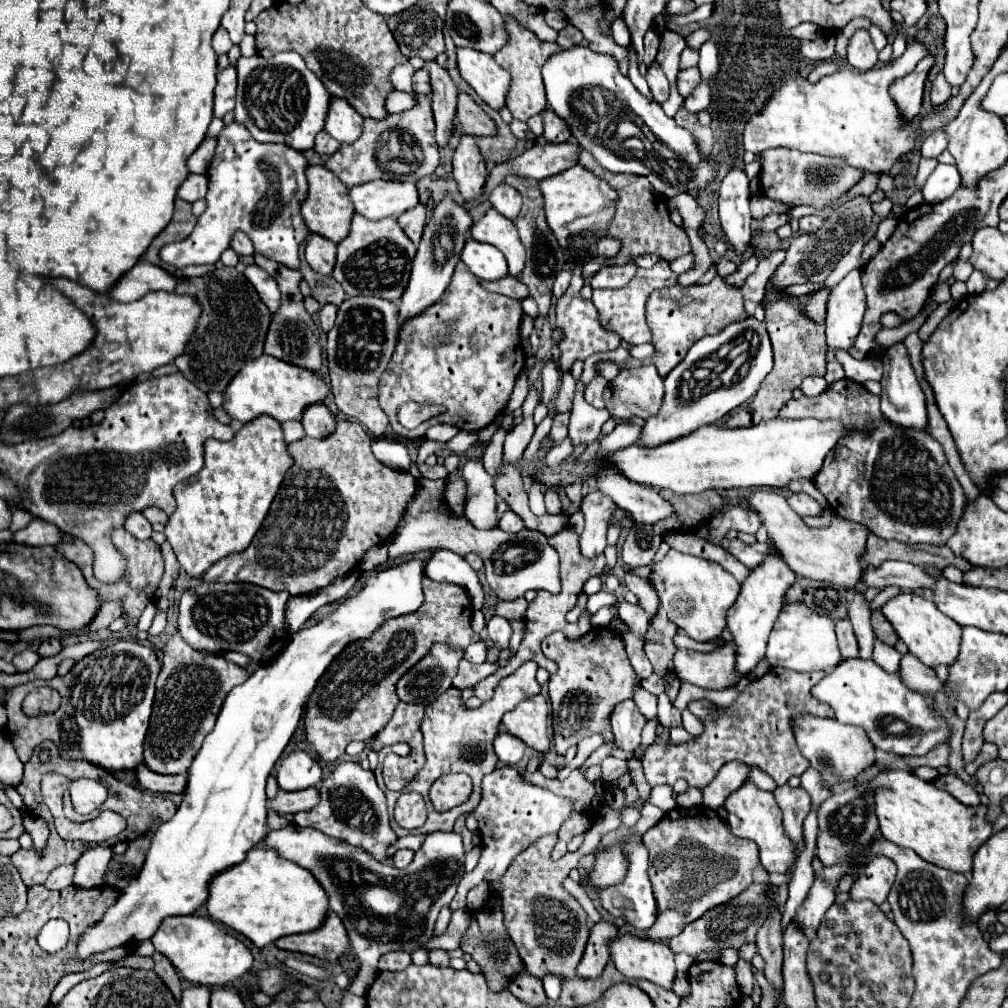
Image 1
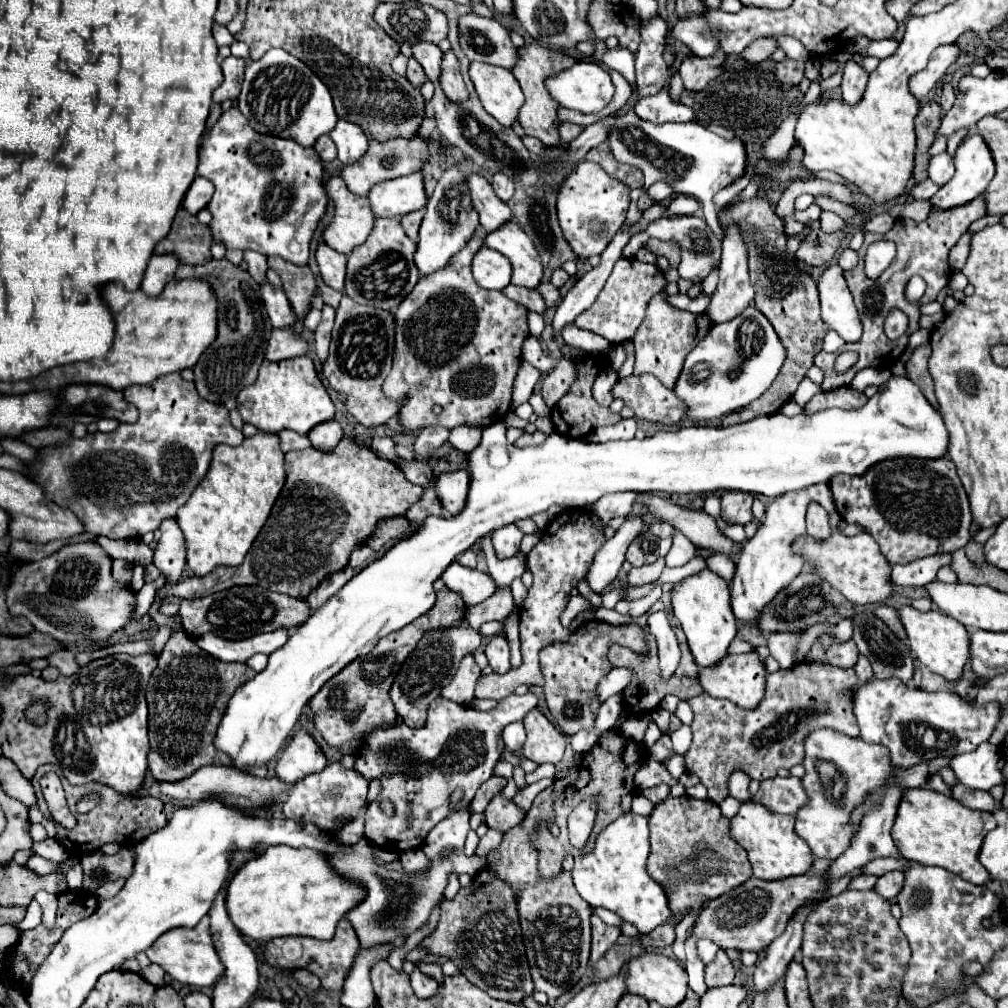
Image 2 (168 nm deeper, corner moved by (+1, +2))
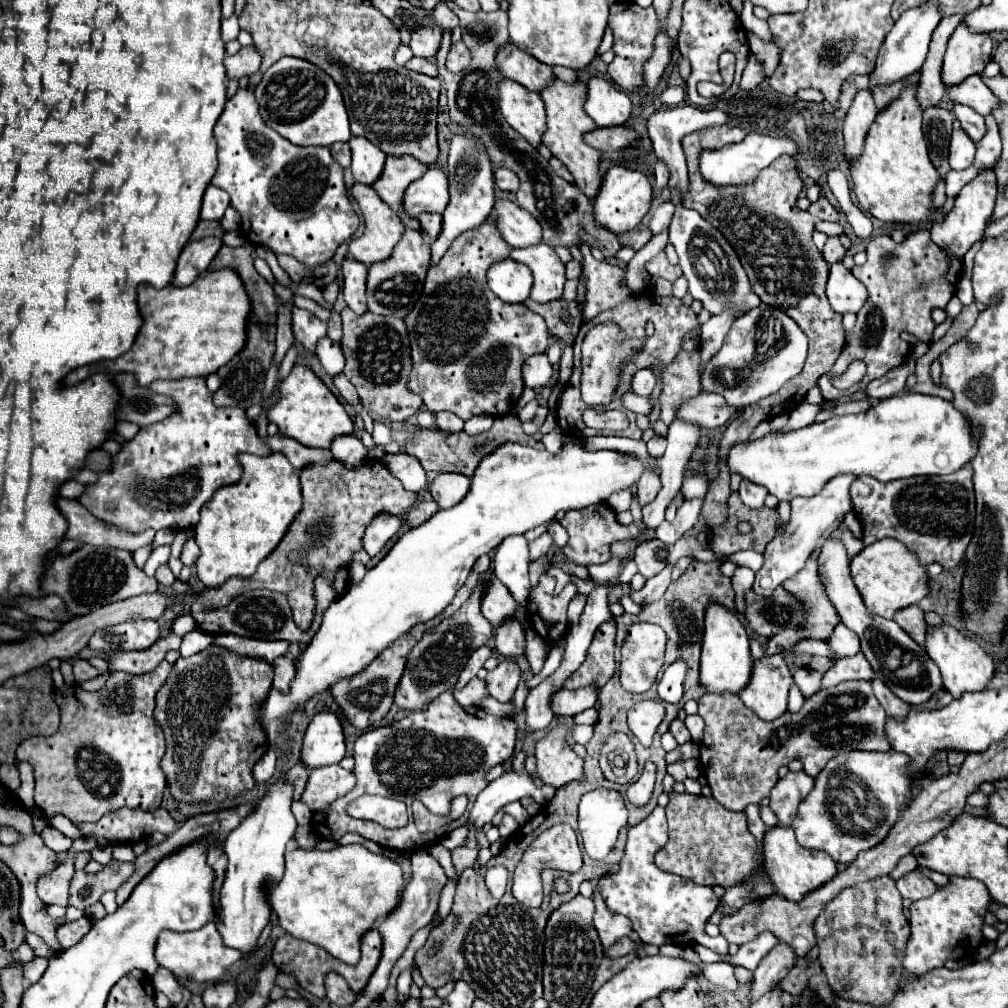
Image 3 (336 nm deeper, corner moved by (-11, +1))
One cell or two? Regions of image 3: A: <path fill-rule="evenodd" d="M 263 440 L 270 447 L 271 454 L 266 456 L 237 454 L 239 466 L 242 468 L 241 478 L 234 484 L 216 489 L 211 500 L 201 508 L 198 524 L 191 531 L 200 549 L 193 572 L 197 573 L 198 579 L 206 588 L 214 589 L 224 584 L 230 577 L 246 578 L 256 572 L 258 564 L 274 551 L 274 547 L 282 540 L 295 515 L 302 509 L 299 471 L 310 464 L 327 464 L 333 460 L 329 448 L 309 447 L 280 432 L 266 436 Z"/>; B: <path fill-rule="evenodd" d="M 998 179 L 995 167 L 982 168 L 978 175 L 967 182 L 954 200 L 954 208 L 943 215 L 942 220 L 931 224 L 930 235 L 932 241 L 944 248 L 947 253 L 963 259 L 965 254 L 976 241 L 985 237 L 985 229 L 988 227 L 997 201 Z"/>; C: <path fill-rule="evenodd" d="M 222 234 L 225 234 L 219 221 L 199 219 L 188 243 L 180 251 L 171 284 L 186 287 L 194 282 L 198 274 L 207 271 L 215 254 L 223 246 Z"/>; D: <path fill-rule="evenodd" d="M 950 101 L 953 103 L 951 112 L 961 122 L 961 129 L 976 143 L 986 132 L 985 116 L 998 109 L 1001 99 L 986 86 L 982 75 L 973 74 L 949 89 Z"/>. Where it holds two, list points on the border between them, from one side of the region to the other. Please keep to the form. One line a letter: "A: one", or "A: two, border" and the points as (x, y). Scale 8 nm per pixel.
A: two, border (271, 451), (280, 451), (298, 471)
B: one
C: two, border (220, 239), (215, 236), (209, 236), (201, 240), (189, 241)
D: two, border (953, 103), (964, 103), (983, 117)

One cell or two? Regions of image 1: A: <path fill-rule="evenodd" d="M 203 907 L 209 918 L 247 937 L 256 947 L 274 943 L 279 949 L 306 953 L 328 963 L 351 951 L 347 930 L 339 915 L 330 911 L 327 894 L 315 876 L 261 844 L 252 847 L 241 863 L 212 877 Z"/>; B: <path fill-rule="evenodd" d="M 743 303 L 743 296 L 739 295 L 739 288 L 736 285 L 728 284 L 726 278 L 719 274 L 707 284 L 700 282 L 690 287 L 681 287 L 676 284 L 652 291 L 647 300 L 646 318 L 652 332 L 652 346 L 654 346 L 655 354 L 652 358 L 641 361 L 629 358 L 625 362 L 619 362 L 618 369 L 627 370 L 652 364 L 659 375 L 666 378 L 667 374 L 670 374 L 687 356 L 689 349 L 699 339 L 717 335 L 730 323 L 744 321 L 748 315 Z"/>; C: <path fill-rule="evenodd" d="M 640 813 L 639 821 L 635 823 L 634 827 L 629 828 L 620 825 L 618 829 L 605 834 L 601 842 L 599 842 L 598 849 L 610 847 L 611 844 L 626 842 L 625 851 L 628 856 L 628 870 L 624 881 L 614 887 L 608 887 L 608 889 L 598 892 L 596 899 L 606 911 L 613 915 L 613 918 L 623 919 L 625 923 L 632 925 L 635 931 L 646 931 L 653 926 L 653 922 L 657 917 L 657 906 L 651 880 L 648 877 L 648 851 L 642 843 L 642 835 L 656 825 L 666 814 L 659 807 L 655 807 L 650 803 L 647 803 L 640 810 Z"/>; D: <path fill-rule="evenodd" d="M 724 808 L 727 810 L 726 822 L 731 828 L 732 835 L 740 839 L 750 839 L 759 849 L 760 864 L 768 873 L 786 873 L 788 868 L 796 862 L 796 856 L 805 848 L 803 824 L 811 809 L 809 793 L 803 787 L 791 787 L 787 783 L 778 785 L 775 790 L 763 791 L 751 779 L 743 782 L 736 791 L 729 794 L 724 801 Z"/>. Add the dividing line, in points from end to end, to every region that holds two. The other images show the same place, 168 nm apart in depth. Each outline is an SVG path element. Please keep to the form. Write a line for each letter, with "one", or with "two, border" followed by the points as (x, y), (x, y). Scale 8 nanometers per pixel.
A: two, border (329, 909), (320, 924), (314, 929), (280, 936), (273, 942)
B: one
C: one
D: two, border (773, 792), (774, 801), (781, 812), (782, 829), (792, 843), (796, 854)

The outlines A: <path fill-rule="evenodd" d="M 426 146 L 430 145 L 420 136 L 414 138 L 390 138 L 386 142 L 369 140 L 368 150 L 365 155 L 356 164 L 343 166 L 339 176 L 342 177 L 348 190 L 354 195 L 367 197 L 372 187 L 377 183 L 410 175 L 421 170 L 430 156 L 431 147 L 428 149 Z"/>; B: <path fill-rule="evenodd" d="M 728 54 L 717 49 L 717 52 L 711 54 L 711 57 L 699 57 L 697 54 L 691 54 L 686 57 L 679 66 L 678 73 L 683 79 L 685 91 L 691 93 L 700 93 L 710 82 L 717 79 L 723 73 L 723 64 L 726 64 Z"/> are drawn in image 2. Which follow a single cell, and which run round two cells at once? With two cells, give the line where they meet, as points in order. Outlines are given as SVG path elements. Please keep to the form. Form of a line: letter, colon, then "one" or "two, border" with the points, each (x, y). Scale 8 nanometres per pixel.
A: one
B: one

